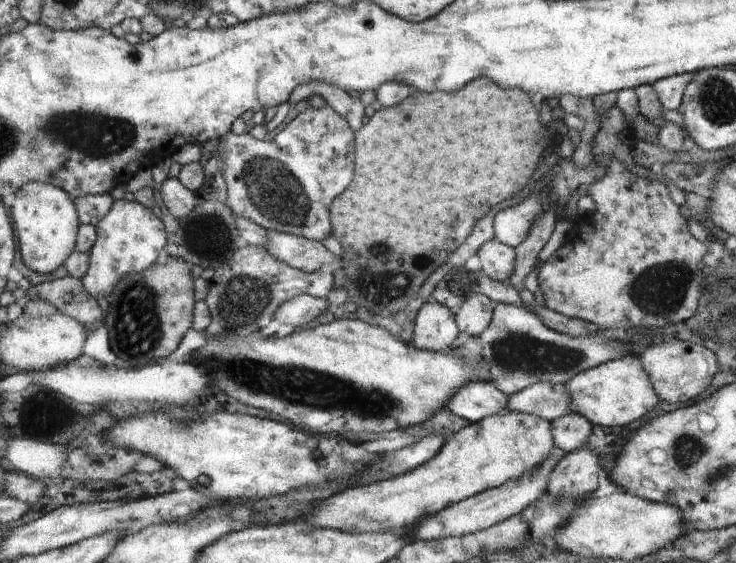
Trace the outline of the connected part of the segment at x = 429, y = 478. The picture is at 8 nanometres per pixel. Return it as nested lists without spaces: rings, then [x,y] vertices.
[[[508,411],[488,416],[480,422],[468,424],[452,437],[448,438],[439,454],[432,458],[426,465],[412,470],[411,473],[400,474],[396,478],[388,478],[387,481],[372,482],[372,484],[354,485],[342,488],[334,492],[326,502],[319,502],[319,506],[312,510],[312,514],[303,516],[306,522],[312,522],[312,526],[320,526],[329,530],[343,532],[398,532],[404,534],[412,526],[424,518],[439,514],[448,506],[456,505],[456,502],[464,501],[486,490],[500,487],[507,482],[522,481],[524,477],[530,477],[535,470],[551,457],[555,450],[554,428],[548,420],[520,412]]]

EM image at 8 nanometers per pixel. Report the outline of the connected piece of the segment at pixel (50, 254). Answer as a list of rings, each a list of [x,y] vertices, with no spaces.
[[[38,181],[27,182],[11,201],[12,220],[20,241],[21,261],[32,271],[55,273],[75,250],[78,214],[73,199],[64,189]]]

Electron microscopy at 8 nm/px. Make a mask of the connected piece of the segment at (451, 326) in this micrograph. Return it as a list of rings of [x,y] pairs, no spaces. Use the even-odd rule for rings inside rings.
[[[426,302],[416,316],[412,344],[419,350],[447,352],[458,334],[455,313],[443,303]]]

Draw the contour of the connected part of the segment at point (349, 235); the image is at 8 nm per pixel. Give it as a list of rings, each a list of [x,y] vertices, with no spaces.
[[[476,78],[476,82],[468,82],[468,86],[464,86],[464,90],[450,92],[450,94],[446,94],[446,92],[424,94],[424,92],[414,90],[402,104],[390,108],[382,107],[371,118],[370,124],[367,120],[364,126],[356,132],[356,182],[352,182],[352,186],[348,186],[348,190],[344,190],[344,194],[340,194],[340,198],[336,198],[336,206],[332,206],[331,234],[338,238],[343,246],[343,254],[338,258],[342,261],[342,270],[345,272],[345,282],[342,288],[346,292],[346,298],[374,314],[382,314],[386,317],[406,309],[419,296],[420,288],[426,284],[427,279],[435,273],[438,266],[442,268],[448,254],[454,252],[466,240],[466,236],[470,234],[476,220],[480,220],[490,208],[516,196],[528,184],[530,176],[536,170],[540,154],[548,146],[550,134],[540,124],[538,110],[532,106],[528,94],[524,94],[522,90],[516,90],[516,88],[504,90],[488,78]]]

